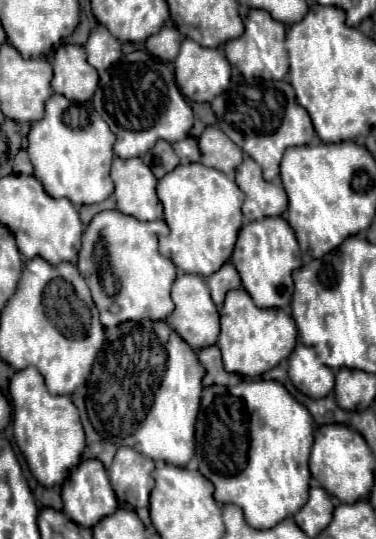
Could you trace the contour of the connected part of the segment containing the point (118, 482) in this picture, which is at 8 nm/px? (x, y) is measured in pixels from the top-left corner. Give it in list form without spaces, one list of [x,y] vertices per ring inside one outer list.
[[[119,447],[113,465],[109,467],[109,479],[117,499],[135,509],[147,507],[153,489],[153,467],[155,463],[133,447]]]

